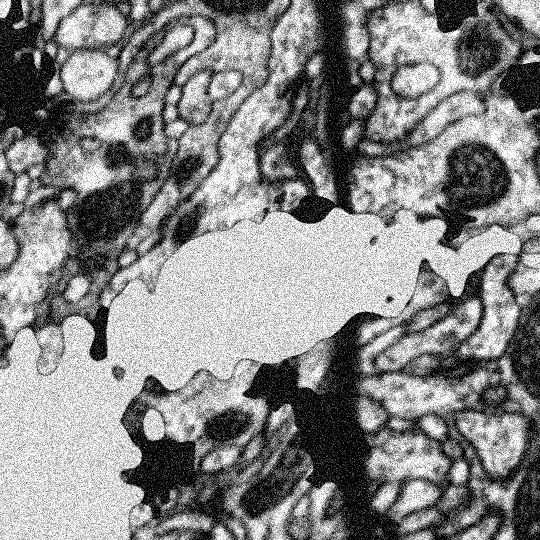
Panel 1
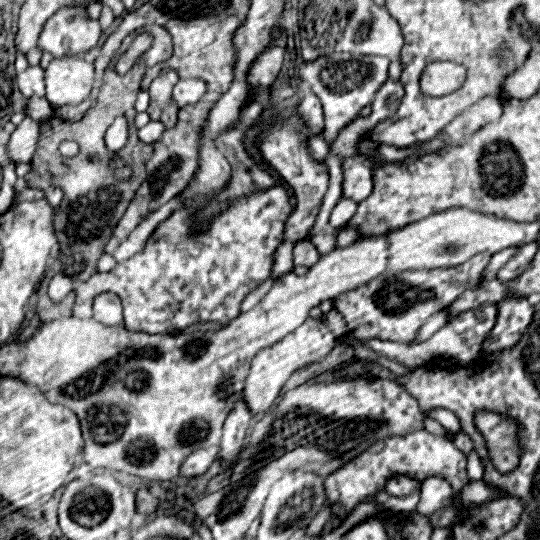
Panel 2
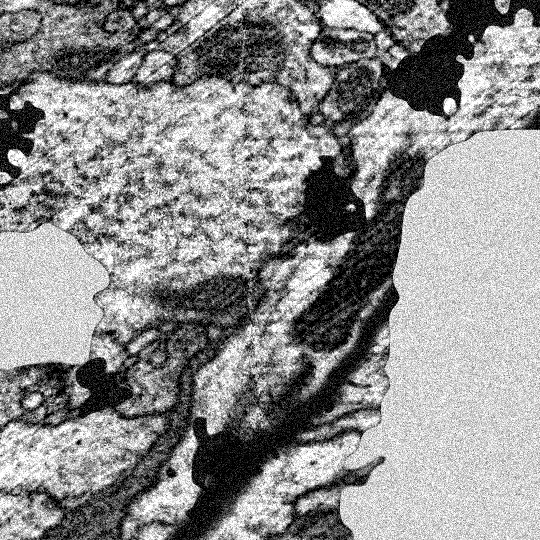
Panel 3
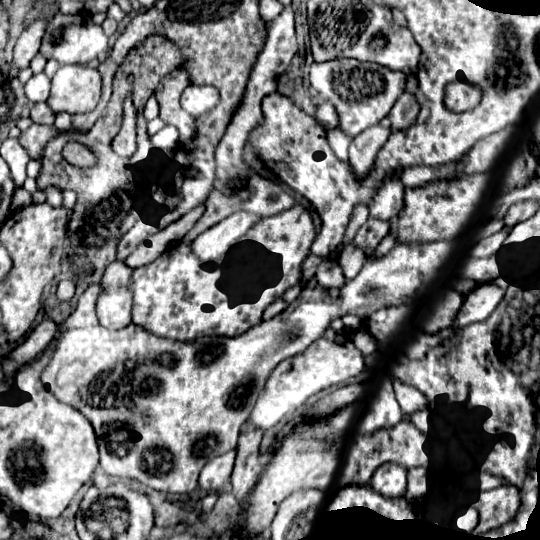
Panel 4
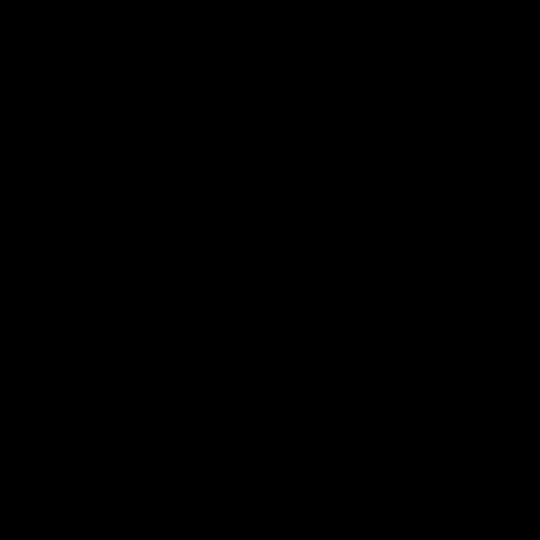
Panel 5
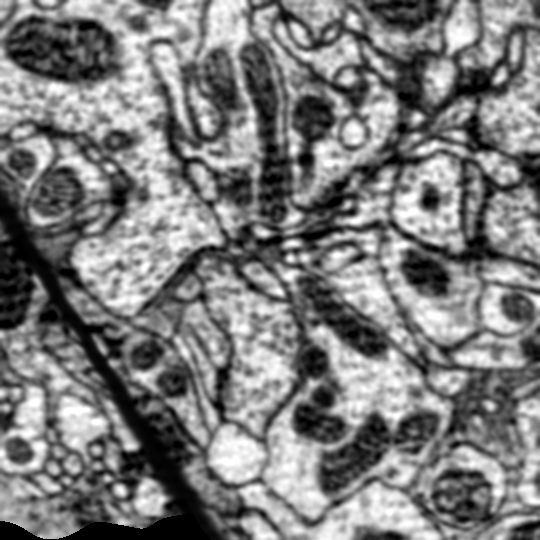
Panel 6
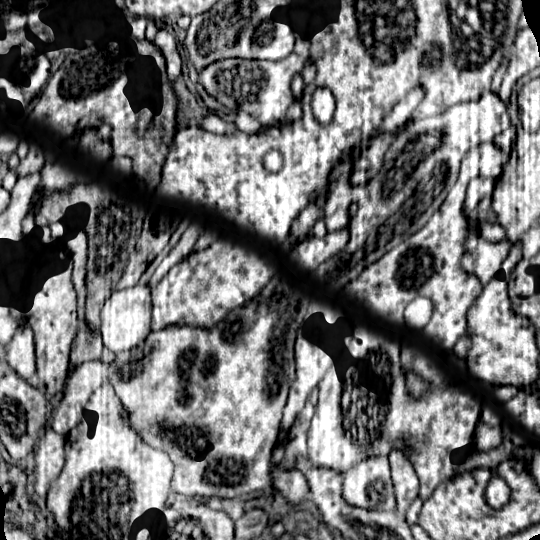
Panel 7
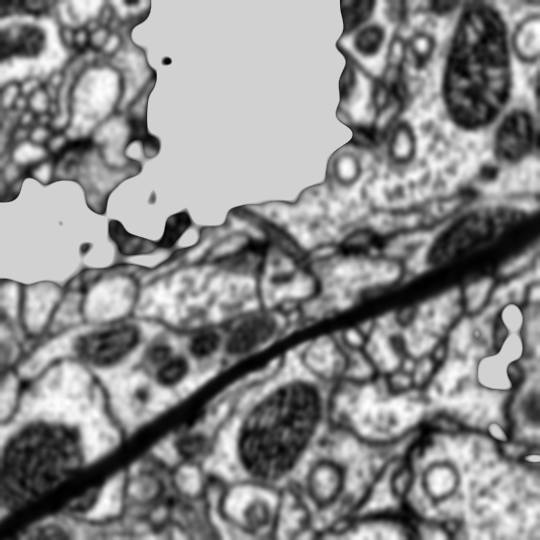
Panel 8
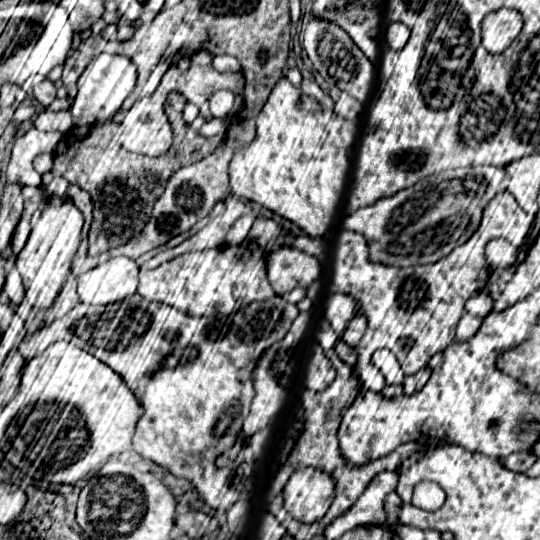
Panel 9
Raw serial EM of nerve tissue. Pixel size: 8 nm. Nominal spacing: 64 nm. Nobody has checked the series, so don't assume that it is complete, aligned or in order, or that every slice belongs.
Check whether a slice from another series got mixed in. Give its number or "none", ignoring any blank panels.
3

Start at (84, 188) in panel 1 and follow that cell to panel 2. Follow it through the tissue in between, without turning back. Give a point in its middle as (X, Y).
(98, 186)

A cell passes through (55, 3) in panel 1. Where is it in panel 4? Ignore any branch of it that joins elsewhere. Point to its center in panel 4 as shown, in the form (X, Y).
(27, 47)

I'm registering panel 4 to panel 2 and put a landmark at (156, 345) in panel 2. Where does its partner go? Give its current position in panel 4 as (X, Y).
(168, 353)

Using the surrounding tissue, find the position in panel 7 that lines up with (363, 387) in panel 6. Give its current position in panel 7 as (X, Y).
(235, 396)

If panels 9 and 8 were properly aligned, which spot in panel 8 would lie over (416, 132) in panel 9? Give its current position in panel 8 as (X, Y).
(447, 155)

